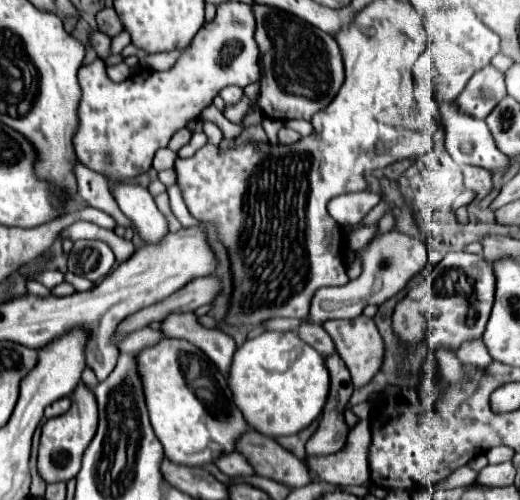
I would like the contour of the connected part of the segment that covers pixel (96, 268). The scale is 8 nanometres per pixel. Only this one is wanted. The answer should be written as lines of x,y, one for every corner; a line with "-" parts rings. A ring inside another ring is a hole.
76,241
68,255
68,271
94,283
104,279
114,267
114,253
102,241

